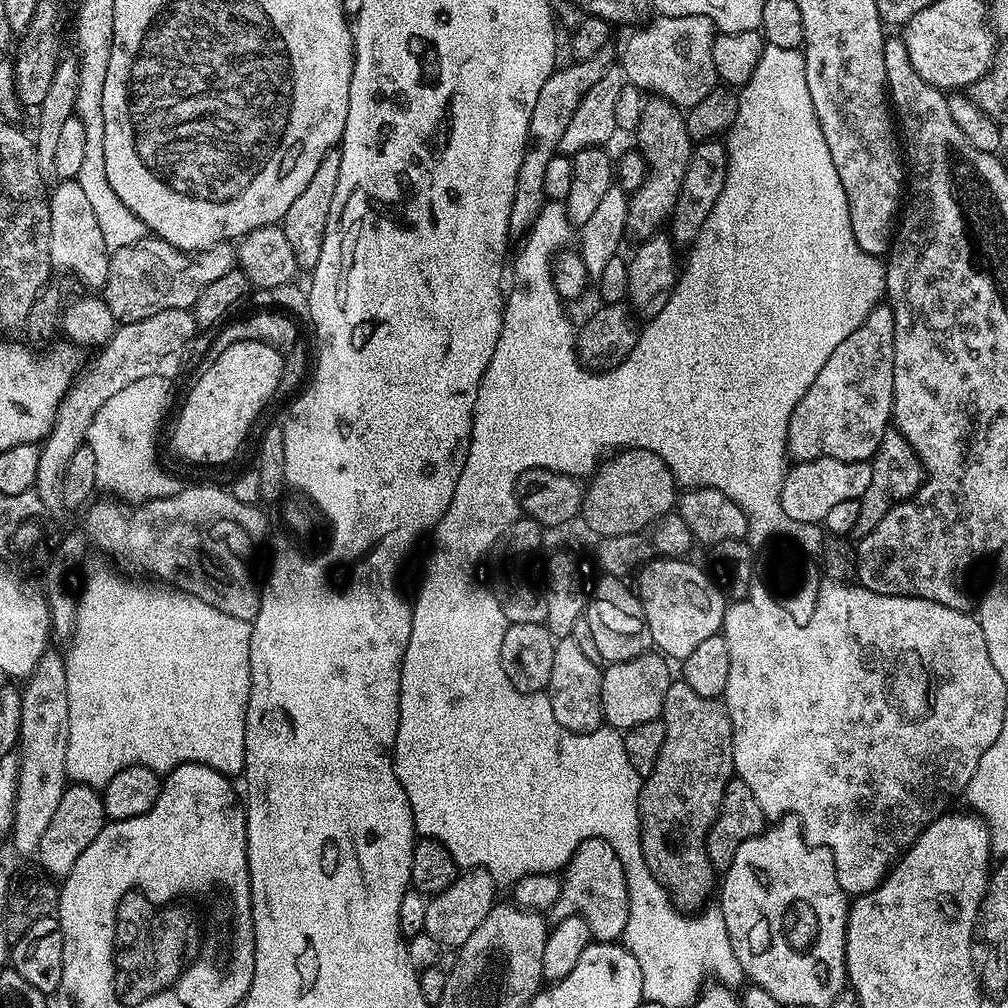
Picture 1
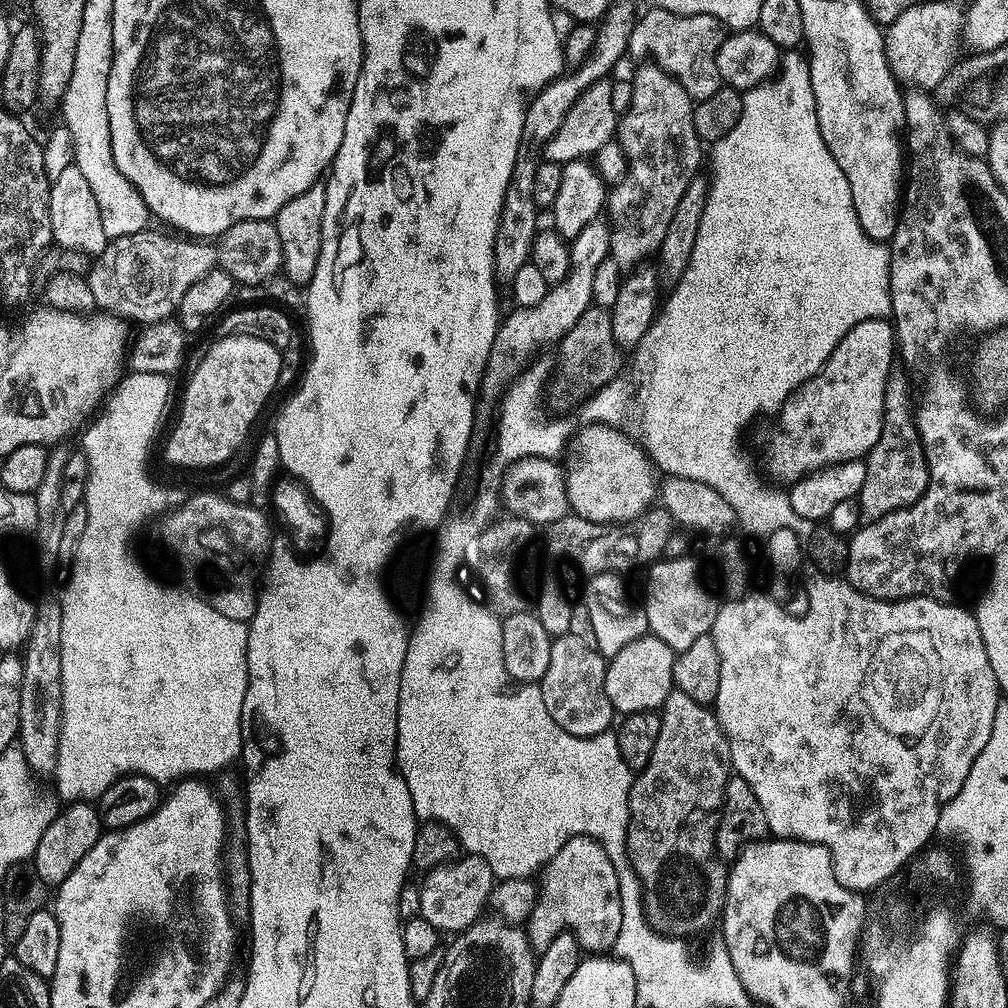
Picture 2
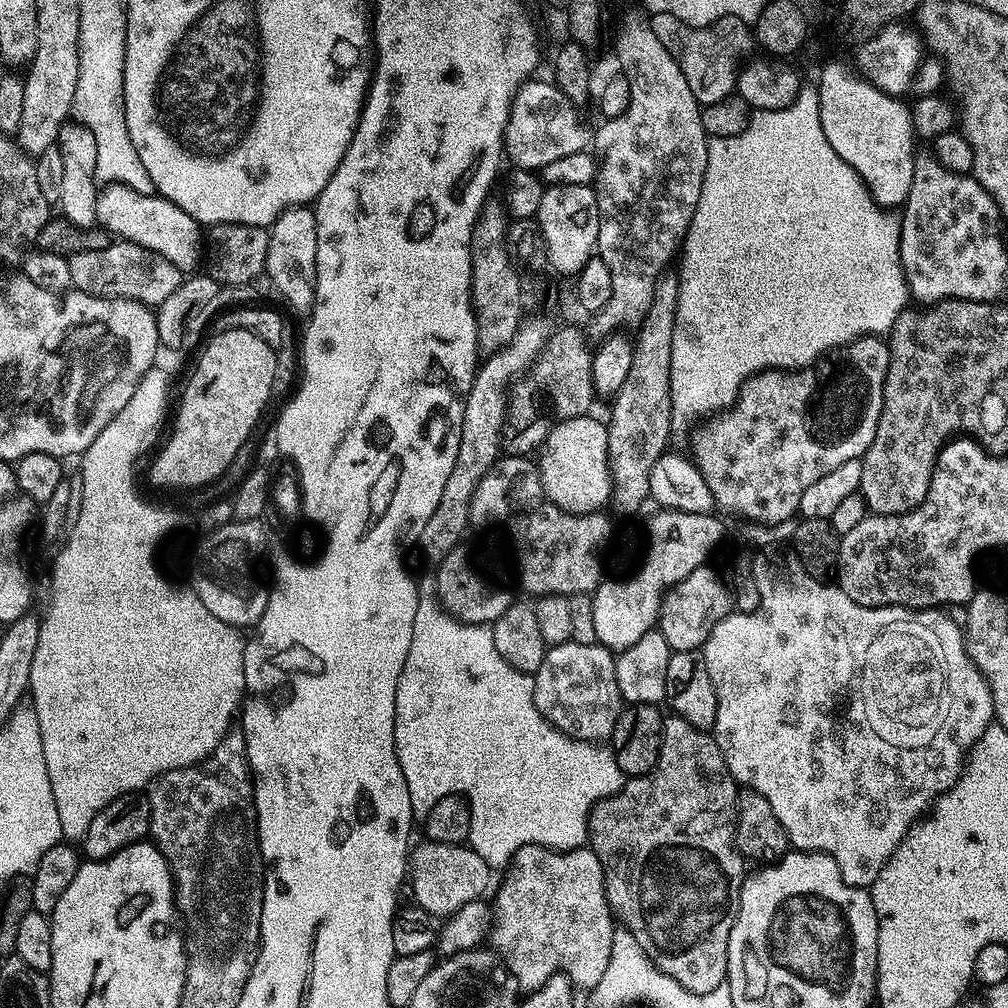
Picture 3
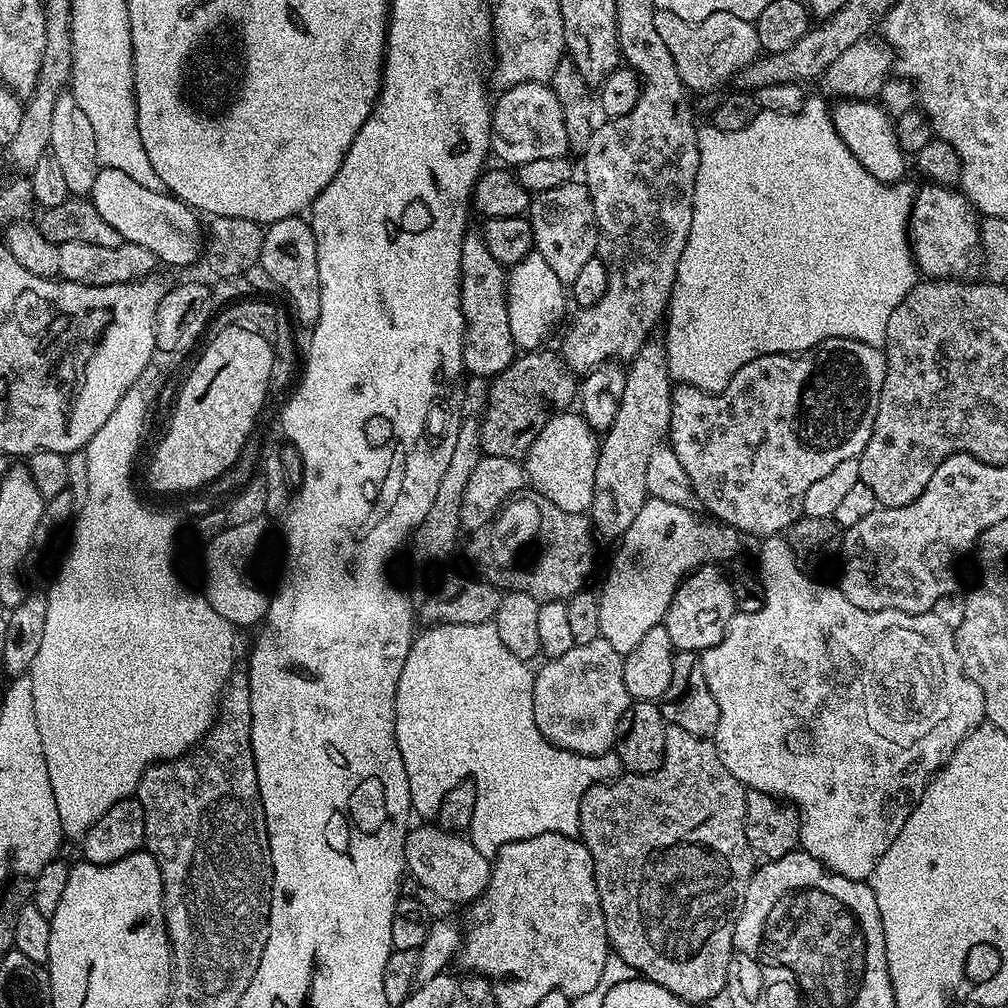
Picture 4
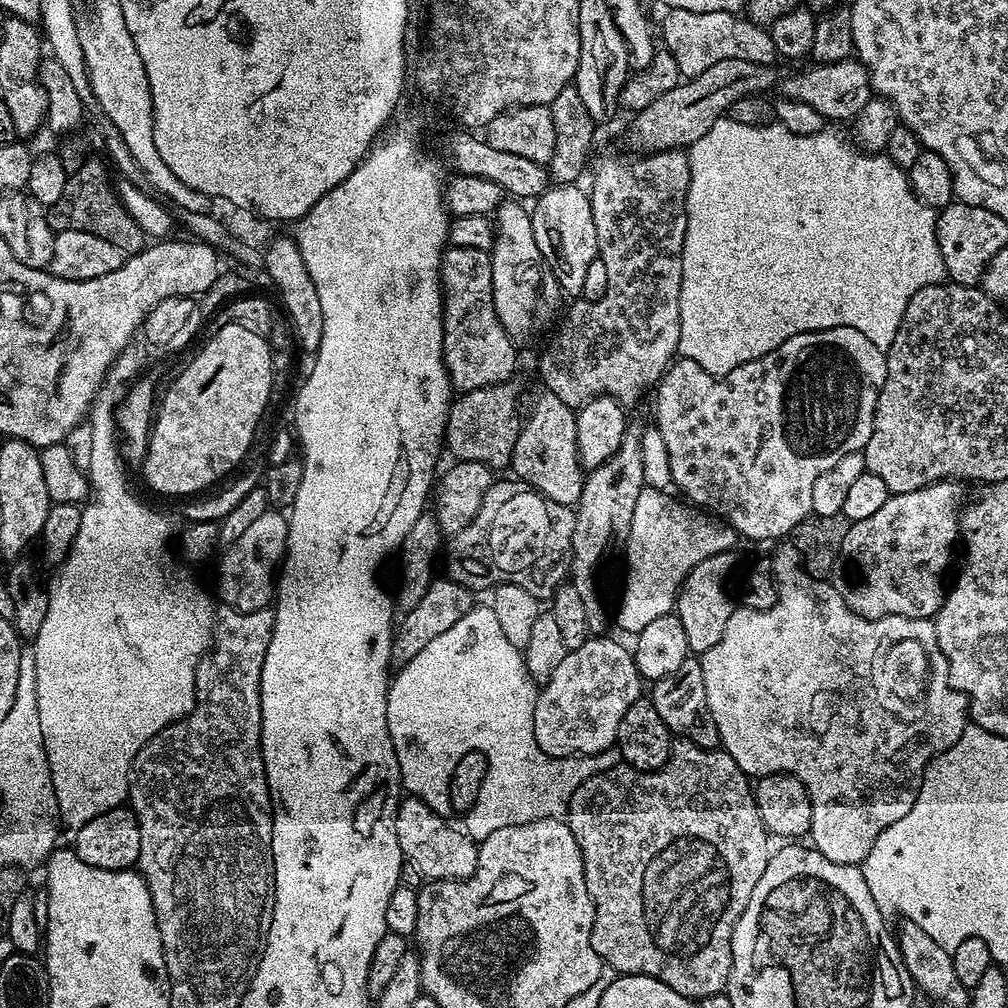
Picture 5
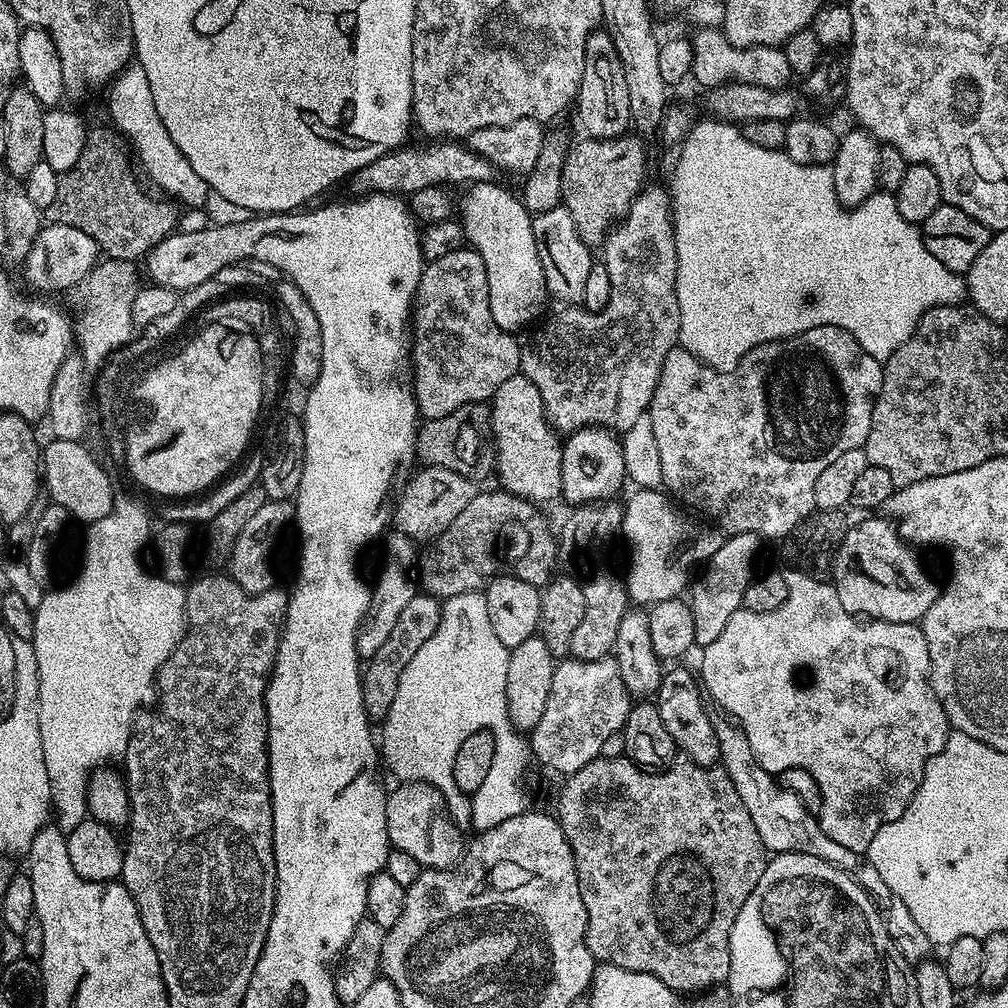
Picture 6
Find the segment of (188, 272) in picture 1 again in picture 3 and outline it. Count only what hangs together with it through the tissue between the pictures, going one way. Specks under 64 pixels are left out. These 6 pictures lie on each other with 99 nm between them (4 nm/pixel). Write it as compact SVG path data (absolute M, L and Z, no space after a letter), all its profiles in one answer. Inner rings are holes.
M121 238L110 242L102 250L86 250L82 254L69 256L68 265L75 291L91 296L137 300L139 304L149 306L166 302L166 298L170 298L170 294L174 294L182 282L182 271L174 262L154 250Z

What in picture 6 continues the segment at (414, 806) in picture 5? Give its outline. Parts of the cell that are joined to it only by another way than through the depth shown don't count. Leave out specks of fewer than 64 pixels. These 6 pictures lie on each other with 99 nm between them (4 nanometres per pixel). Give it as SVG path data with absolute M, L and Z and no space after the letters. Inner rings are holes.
M421 780L411 782L400 782L397 788L387 793L386 808L384 809L384 831L389 845L397 852L410 854L420 863L421 869L450 868L460 863L466 851L465 833L457 828L455 822L448 813L447 802L439 788L433 784L423 784Z

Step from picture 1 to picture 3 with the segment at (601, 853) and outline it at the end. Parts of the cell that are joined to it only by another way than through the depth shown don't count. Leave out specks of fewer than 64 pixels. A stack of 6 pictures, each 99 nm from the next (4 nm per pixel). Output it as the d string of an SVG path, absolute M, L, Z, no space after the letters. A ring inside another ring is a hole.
M537 844L524 846L516 852L503 876L504 881L494 899L494 948L512 969L521 989L540 988L546 978L558 971L569 976L577 989L596 988L598 982L602 982L602 974L606 974L606 965L610 963L610 946L614 942L617 925L612 907L608 904L602 862L598 862L591 847L574 846L569 852L554 852Z

